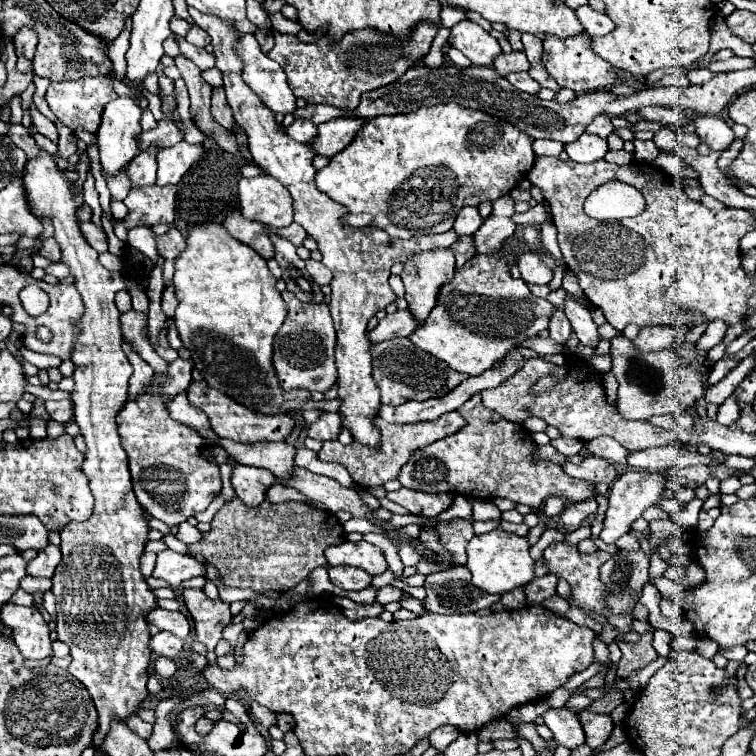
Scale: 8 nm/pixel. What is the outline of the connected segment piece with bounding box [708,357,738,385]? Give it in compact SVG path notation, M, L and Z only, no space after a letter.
M722 357L722 359L712 367L712 373L710 373L710 377L708 377L710 385L716 385L716 383L718 383L728 371L732 371L736 365L738 365L738 363L736 363L734 357Z

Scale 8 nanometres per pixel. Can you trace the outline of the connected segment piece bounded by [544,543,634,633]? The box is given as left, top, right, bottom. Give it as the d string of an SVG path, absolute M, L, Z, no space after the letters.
M552 543L550 547L544 549L544 559L546 559L550 571L552 571L556 577L566 579L566 581L570 583L570 587L572 587L572 597L570 597L568 601L574 603L574 605L578 605L578 607L582 607L588 615L592 615L592 611L602 613L620 633L628 633L634 617L632 617L632 615L612 615L612 613L606 609L606 603L604 603L604 589L606 589L606 587L602 585L602 581L600 581L600 577L598 577L600 565L602 565L606 559L610 559L612 555L614 555L614 553L604 553L604 551L596 551L596 553L590 553L590 555L582 555L582 553L578 553L576 547L570 547L570 545L566 545L566 543Z

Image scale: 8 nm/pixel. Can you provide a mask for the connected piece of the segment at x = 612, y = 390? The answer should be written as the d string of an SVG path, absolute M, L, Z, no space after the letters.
M608 372L605 374L605 391L606 395L608 395L608 401L612 401L612 403L616 403L617 401L617 389L618 389L618 383L616 378L611 374L611 372Z

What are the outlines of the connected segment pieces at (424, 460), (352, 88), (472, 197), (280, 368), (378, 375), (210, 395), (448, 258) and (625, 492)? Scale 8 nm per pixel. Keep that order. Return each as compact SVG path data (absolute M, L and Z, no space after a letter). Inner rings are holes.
M472 395L458 411L468 425L450 437L418 449L398 475L404 487L422 493L452 493L466 497L474 497L476 493L476 499L504 497L536 509L542 507L548 497L560 497L568 503L594 497L594 483L574 479L566 475L560 465L538 459L532 435L522 425L504 421L504 417L486 409L480 395Z
M424 21L424 25L416 25L412 41L392 41L392 37L384 37L384 33L376 33L372 27L368 27L346 33L344 41L324 41L322 37L314 43L302 43L296 35L274 31L272 35L276 43L268 57L280 63L296 97L304 97L308 103L324 103L344 111L354 111L362 93L374 91L400 79L410 67L416 65L416 61L422 61L428 55L438 29L440 25L428 25L428 21ZM358 61L376 61L378 73L360 69Z
M446 103L446 105L432 105L432 107L420 107L412 113L402 113L402 115L390 115L390 117L374 117L366 123L366 127L356 135L356 139L348 145L348 149L340 151L338 155L332 157L332 161L320 169L316 173L316 185L320 191L324 191L332 201L348 207L348 215L344 217L344 221L352 227L378 227L382 231L386 231L392 237L400 237L400 239L410 239L410 237L422 237L422 235L430 235L430 233L444 233L450 231L454 225L454 219L458 215L458 211L466 205L480 205L484 201L496 201L496 197L502 197L504 193L510 193L522 179L526 179L528 171L534 165L534 151L532 151L532 137L528 137L526 133L522 133L520 129L516 129L514 125L500 121L484 111L476 111L476 109L466 109L460 107L456 103Z
M284 291L282 299L288 305L288 317L274 337L272 365L276 369L276 377L284 391L308 389L308 391L326 393L334 385L334 379L336 379L334 375L336 331L332 325L330 309L326 305L302 303L290 291Z
M390 339L384 343L376 343L370 347L372 353L372 377L380 389L380 397L384 405L402 405L406 401L424 401L432 397L444 397L456 385L460 385L468 375L456 373L438 357L420 351L408 339Z
M194 381L188 389L188 401L192 401L194 407L202 409L212 423L212 429L226 439L238 441L238 443L258 443L258 441L284 441L292 429L294 429L294 419L286 413L276 413L272 417L256 413L248 407L238 405L234 399L230 399L228 395L220 393L218 389L208 387L204 381Z
M450 247L416 253L416 257L408 259L402 271L408 311L418 321L424 321L436 305L440 289L452 277L454 277L454 253Z
M628 471L616 483L612 483L612 487L608 491L608 511L606 511L604 529L600 533L600 539L606 545L614 545L616 539L626 535L630 531L630 525L638 517L642 517L642 513L662 497L664 485L666 485L666 475L662 475L662 473L644 473L644 471Z

